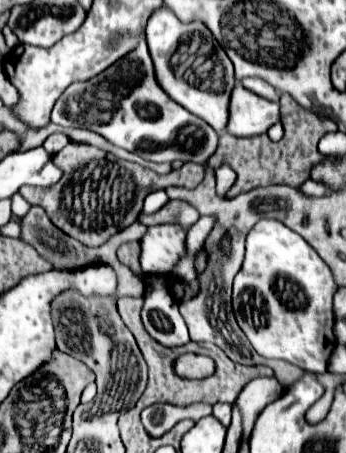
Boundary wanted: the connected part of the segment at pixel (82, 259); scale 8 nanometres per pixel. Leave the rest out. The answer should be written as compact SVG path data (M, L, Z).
M31 206L29 212L21 218L21 236L19 236L23 242L27 242L29 246L33 246L47 262L53 264L53 268L57 268L59 272L75 272L75 270L81 270L89 264L105 264L105 266L111 266L117 274L117 286L119 286L119 294L125 296L125 288L131 288L131 296L141 296L143 290L145 290L145 284L129 270L125 268L119 260L117 260L117 246L121 246L125 242L125 230L121 234L115 234L113 238L109 238L103 246L97 246L97 248L87 248L83 246L81 242L73 240L71 236L67 236L65 232L61 232L45 214L45 210L41 206Z

